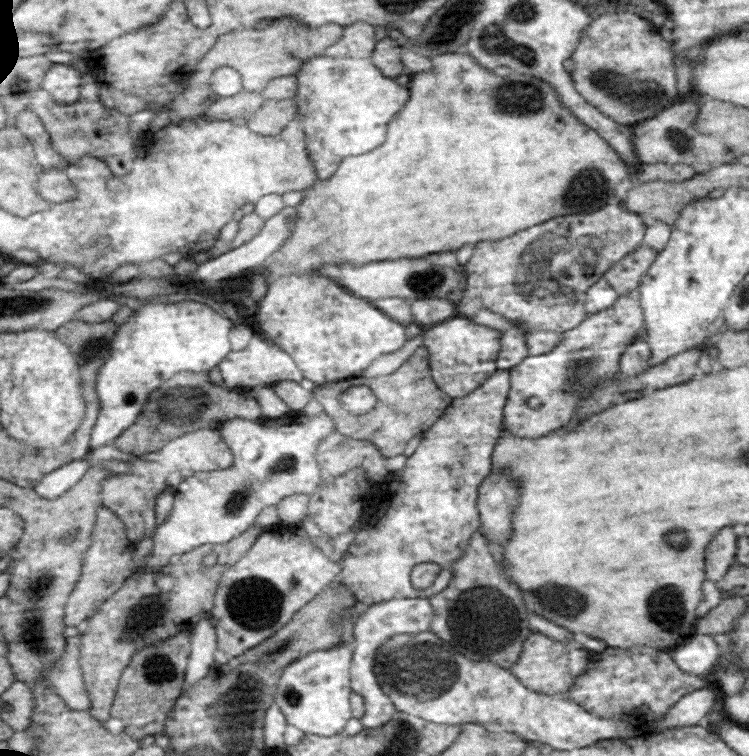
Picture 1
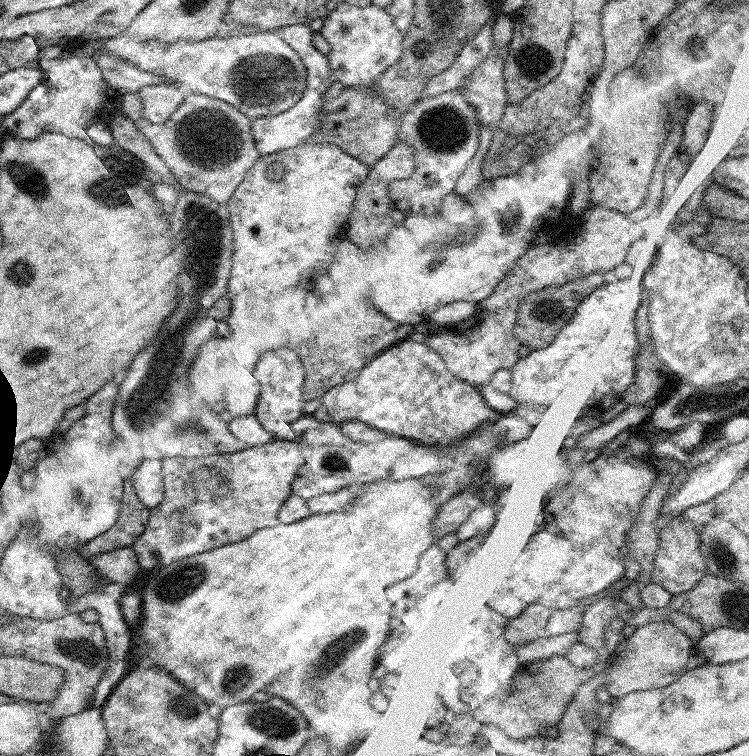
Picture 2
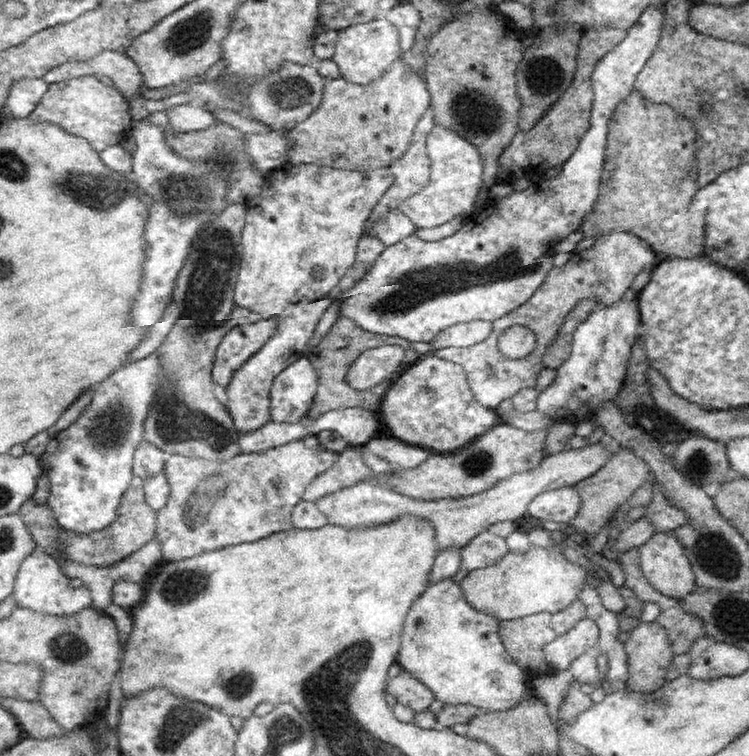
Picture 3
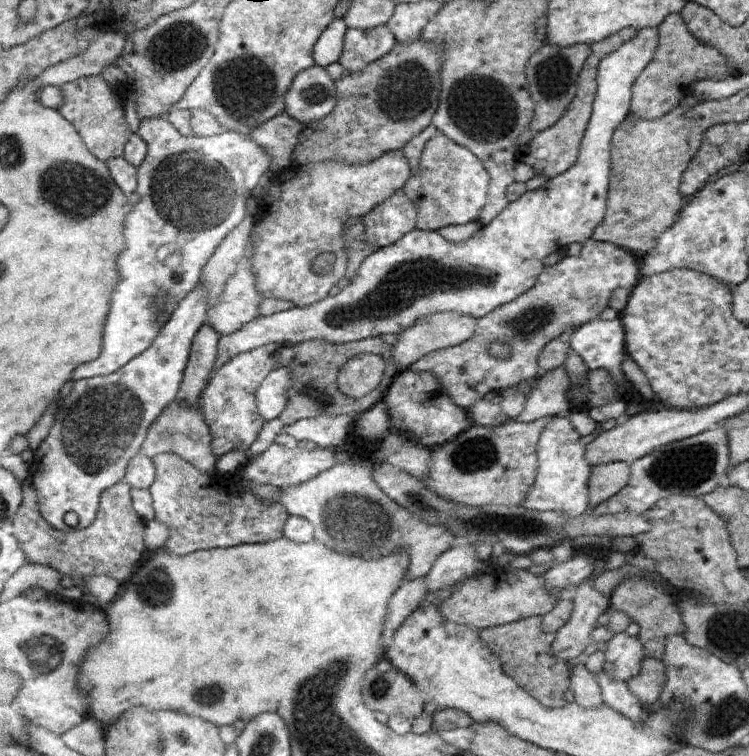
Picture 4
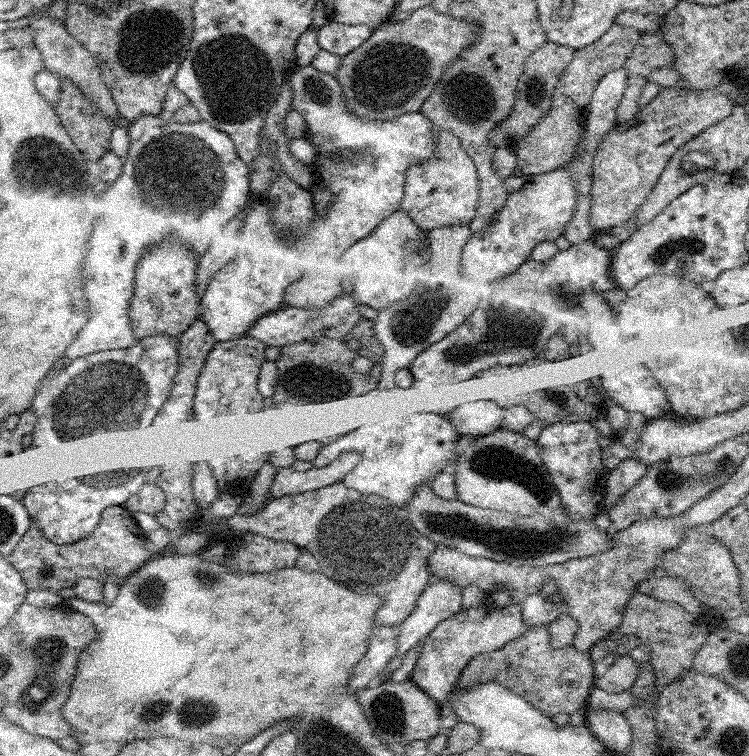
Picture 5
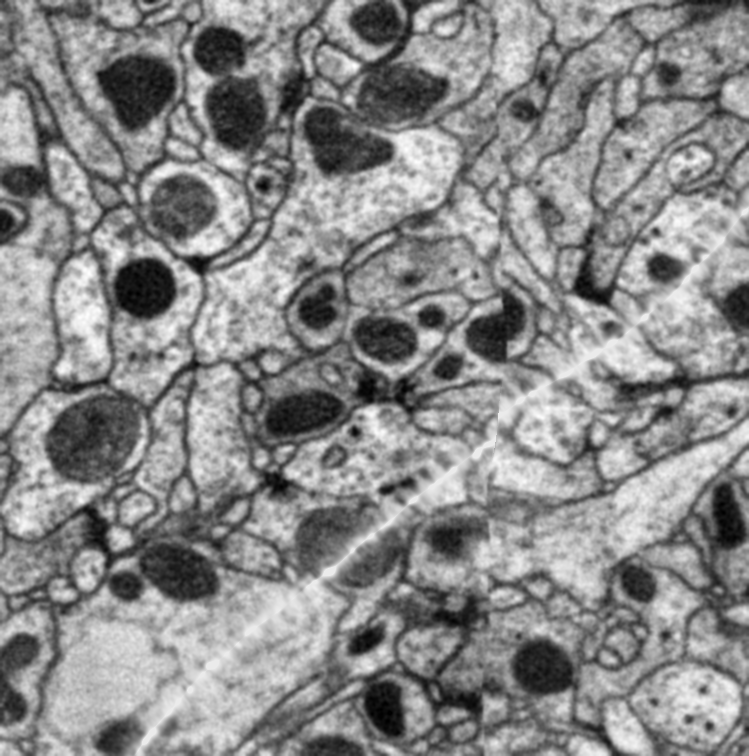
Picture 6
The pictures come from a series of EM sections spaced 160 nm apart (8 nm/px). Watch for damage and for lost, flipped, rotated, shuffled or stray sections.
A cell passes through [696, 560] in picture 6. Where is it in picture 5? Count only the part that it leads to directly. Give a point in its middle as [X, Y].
[663, 588]

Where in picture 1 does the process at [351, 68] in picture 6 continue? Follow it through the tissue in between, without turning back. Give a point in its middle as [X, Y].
[314, 693]

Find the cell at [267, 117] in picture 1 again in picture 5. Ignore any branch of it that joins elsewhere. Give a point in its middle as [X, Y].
[558, 682]

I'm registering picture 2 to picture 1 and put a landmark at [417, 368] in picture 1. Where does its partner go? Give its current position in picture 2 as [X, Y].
[322, 375]

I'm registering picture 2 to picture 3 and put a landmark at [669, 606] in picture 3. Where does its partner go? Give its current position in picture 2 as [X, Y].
[672, 604]

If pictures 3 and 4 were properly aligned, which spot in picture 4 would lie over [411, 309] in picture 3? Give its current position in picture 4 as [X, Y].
[402, 312]

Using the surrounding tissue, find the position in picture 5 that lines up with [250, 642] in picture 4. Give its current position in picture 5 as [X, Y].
[260, 656]

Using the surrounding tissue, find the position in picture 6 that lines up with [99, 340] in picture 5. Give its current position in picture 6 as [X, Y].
[93, 371]

